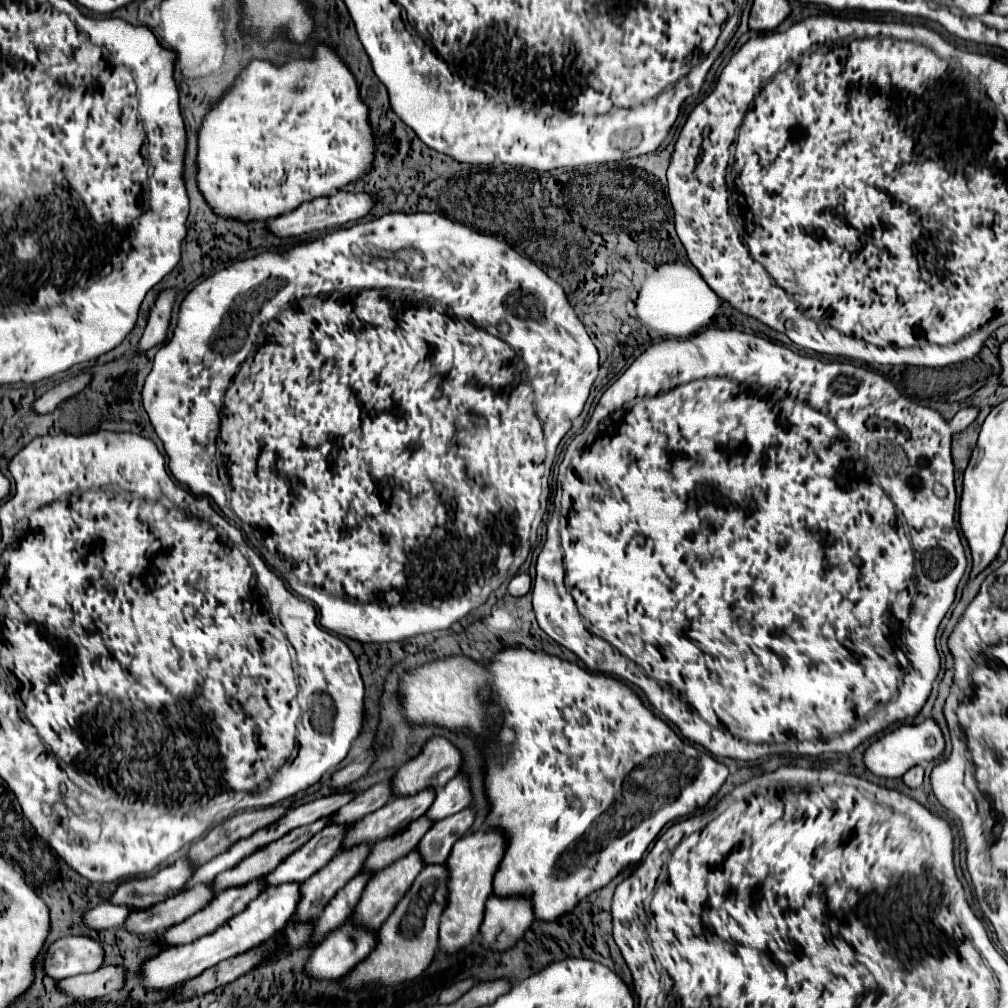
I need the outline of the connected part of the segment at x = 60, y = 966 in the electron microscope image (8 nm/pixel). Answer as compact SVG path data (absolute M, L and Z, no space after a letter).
M87 936L59 938L47 946L43 956L43 970L49 978L67 978L93 972L103 962L103 948Z

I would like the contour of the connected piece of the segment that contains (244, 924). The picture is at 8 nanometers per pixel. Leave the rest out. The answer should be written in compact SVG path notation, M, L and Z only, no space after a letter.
M281 884L281 888L265 888L255 900L247 904L247 908L219 926L213 934L199 938L197 942L185 946L171 946L155 954L153 958L141 964L141 984L145 990L169 990L191 976L199 976L203 970L217 966L221 960L231 956L239 956L265 940L273 938L283 926L291 920L295 906L299 900L299 884Z

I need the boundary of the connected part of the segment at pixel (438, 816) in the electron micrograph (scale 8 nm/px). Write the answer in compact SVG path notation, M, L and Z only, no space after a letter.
M455 776L449 784L445 784L445 788L437 788L435 802L425 812L425 816L431 822L439 822L439 820L453 816L453 814L461 812L463 808L467 808L469 802L471 802L471 790L469 790L467 778Z

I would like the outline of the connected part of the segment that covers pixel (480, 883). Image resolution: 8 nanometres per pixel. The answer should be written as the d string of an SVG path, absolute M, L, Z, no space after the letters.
M479 830L475 834L465 834L455 842L445 868L449 872L449 894L447 904L439 920L439 948L441 952L453 954L471 944L481 926L481 916L485 912L485 900L491 896L491 882L499 868L505 852L505 836L499 830Z

